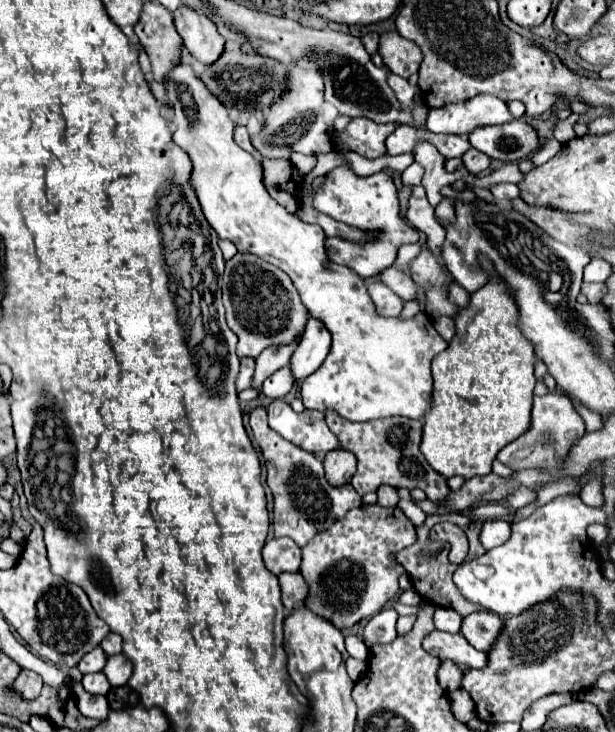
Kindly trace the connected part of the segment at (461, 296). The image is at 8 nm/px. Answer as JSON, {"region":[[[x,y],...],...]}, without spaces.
{"region":[[[452,282],[452,286],[450,286],[450,300],[456,302],[458,306],[464,306],[466,302],[470,306],[470,294],[464,288],[460,288],[456,282]]]}

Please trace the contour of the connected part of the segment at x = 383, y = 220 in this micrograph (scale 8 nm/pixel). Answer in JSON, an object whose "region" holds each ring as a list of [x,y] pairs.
{"region":[[[344,162],[342,166],[338,166],[326,174],[324,182],[320,184],[320,188],[314,194],[312,206],[318,212],[328,214],[330,218],[334,218],[338,222],[344,222],[358,230],[376,234],[374,238],[368,238],[366,242],[346,242],[344,238],[328,238],[326,252],[332,262],[352,268],[362,278],[374,278],[396,262],[396,254],[402,244],[418,242],[416,230],[408,228],[398,214],[400,206],[398,206],[396,192],[398,190],[396,190],[394,178],[388,172],[376,172],[372,176],[358,176],[350,168],[350,164]]]}

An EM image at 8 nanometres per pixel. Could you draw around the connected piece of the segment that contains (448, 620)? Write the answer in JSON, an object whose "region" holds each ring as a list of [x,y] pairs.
{"region":[[[437,606],[433,615],[433,622],[435,629],[454,634],[454,632],[460,632],[462,616],[452,608]]]}

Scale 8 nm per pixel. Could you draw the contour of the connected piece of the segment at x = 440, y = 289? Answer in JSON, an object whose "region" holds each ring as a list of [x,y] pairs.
{"region":[[[426,244],[422,246],[422,252],[410,262],[410,274],[414,284],[422,286],[426,292],[426,314],[452,318],[460,310],[448,300],[448,286],[452,282],[452,276],[446,274]]]}

